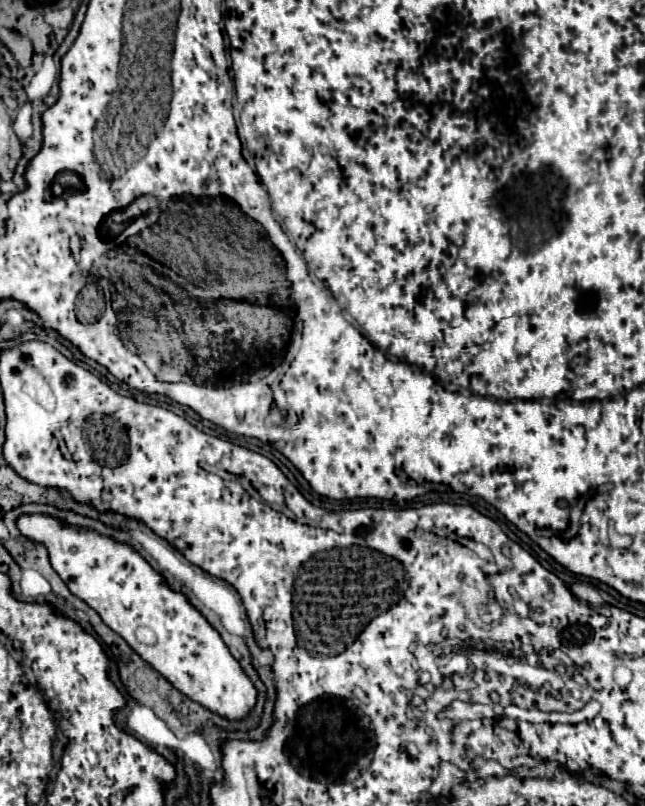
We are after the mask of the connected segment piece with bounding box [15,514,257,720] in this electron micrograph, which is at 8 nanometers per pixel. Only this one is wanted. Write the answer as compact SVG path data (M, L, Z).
M21 514L17 518L19 532L33 542L45 544L49 552L49 562L59 578L67 584L71 594L87 602L101 620L117 632L125 642L159 674L163 674L171 686L183 690L187 698L199 702L209 712L225 720L245 720L253 706L257 704L257 688L253 680L245 674L243 666L231 656L229 648L221 640L219 632L205 620L205 616L189 602L189 598L177 590L171 590L165 578L129 544L115 538L103 536L87 526L73 526L51 514Z

